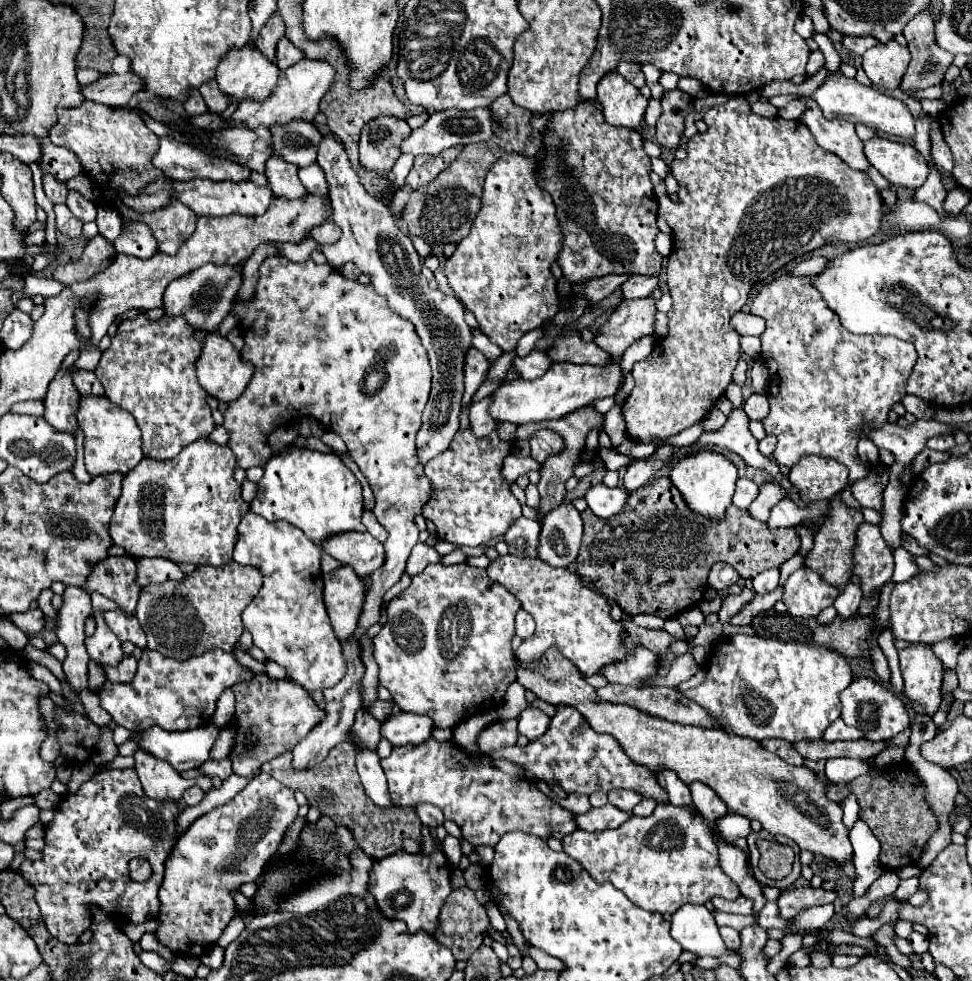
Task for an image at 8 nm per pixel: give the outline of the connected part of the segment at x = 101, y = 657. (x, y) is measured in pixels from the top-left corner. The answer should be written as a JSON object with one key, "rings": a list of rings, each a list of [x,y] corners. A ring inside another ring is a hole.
{"rings":[[[93,611],[93,615],[97,621],[97,629],[91,637],[85,639],[87,653],[89,653],[91,661],[95,661],[99,665],[115,665],[115,663],[119,663],[119,659],[123,659],[121,641],[103,621],[103,611]]]}

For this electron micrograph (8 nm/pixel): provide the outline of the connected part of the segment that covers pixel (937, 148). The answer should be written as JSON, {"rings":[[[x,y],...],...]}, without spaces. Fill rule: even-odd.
{"rings":[[[937,121],[931,125],[931,143],[933,143],[931,155],[933,155],[935,165],[939,167],[939,171],[951,175],[951,169],[953,169],[953,157],[951,157],[949,147],[947,147],[945,141],[943,141],[943,135],[941,135],[941,129],[939,129],[939,123],[937,123]]]}

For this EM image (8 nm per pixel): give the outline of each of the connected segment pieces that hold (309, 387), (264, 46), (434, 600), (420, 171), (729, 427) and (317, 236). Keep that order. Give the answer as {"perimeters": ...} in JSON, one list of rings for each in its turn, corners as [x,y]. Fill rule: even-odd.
{"perimeters":[[[[281,255],[267,257],[259,267],[259,275],[261,277],[253,299],[245,305],[235,301],[235,307],[231,309],[231,313],[239,317],[239,325],[245,337],[241,359],[253,363],[255,367],[253,379],[243,391],[243,395],[231,401],[227,411],[223,413],[223,427],[229,433],[227,447],[235,453],[237,467],[263,467],[271,457],[267,435],[279,425],[285,425],[303,415],[311,415],[317,421],[321,421],[327,429],[341,435],[351,459],[359,465],[361,473],[367,477],[373,489],[373,513],[377,521],[389,531],[389,539],[385,541],[385,563],[377,571],[373,571],[371,589],[367,591],[359,625],[353,637],[349,637],[349,641],[343,643],[343,659],[347,663],[347,673],[339,685],[323,691],[327,703],[327,717],[319,725],[315,725],[309,731],[309,735],[301,739],[293,749],[293,767],[303,771],[319,765],[327,757],[331,747],[347,739],[347,731],[353,725],[355,711],[361,707],[359,679],[363,677],[363,663],[359,659],[357,637],[379,621],[379,607],[383,595],[403,575],[409,553],[419,537],[413,519],[417,513],[421,513],[421,507],[429,499],[431,481],[425,477],[423,465],[415,457],[415,433],[421,427],[421,413],[427,405],[431,391],[431,365],[427,351],[419,343],[419,337],[415,335],[411,323],[395,315],[387,307],[387,299],[383,299],[371,287],[371,283],[361,285],[357,281],[349,281],[331,265],[317,265],[311,259],[303,263],[293,263]]],[[[275,11],[269,21],[263,25],[263,29],[259,31],[255,45],[259,47],[259,51],[263,51],[269,59],[275,59],[275,45],[277,41],[285,35],[285,23],[279,11]]],[[[435,563],[435,565],[429,565],[425,567],[423,573],[415,575],[411,585],[399,593],[397,597],[393,597],[387,605],[387,623],[381,627],[381,631],[373,637],[373,645],[375,645],[375,661],[379,663],[379,681],[383,687],[389,689],[395,705],[401,709],[401,711],[407,711],[407,713],[419,713],[419,715],[427,715],[435,721],[435,725],[439,729],[453,729],[457,727],[461,721],[469,719],[471,715],[477,715],[481,711],[487,711],[487,709],[493,709],[497,707],[501,701],[503,701],[503,695],[509,687],[509,683],[515,681],[515,667],[517,667],[517,659],[513,655],[513,649],[511,649],[511,641],[515,637],[515,631],[513,631],[513,621],[515,621],[515,613],[521,609],[521,603],[515,599],[515,595],[511,595],[505,587],[501,587],[499,583],[495,583],[493,579],[489,579],[487,571],[485,569],[477,569],[477,567],[469,567],[465,563],[461,565],[441,565],[441,563]]],[[[451,147],[451,149],[445,149],[439,155],[419,155],[419,157],[415,157],[415,163],[413,163],[413,169],[407,175],[405,187],[415,191],[415,189],[431,183],[445,167],[449,167],[455,161],[455,157],[459,155],[461,149],[463,147]]],[[[735,411],[727,419],[727,423],[717,431],[703,431],[703,435],[693,443],[695,447],[719,447],[729,449],[743,457],[743,461],[755,469],[761,469],[767,473],[767,477],[775,483],[783,481],[783,473],[779,465],[771,459],[759,453],[757,439],[749,431],[749,419],[743,411]]],[[[331,219],[323,221],[321,225],[313,227],[311,229],[311,237],[317,241],[317,243],[337,243],[339,237],[341,237],[341,231],[339,231],[339,225],[335,225]]]]}

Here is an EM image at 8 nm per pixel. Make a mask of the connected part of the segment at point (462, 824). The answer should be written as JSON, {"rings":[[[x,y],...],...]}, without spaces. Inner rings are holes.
{"rings":[[[429,739],[421,747],[415,747],[415,745],[393,747],[391,755],[381,759],[381,767],[383,767],[383,773],[389,783],[387,793],[395,805],[419,805],[419,803],[437,805],[443,811],[447,821],[453,821],[459,825],[463,837],[473,847],[475,845],[495,847],[507,831],[523,831],[523,833],[529,833],[529,835],[535,835],[535,837],[541,837],[547,841],[551,837],[563,839],[565,835],[579,829],[575,823],[575,815],[569,809],[561,807],[553,797],[543,793],[537,785],[539,783],[537,779],[527,777],[523,771],[519,771],[515,775],[503,773],[499,767],[493,765],[493,759],[489,755],[475,757],[451,741]]]}

